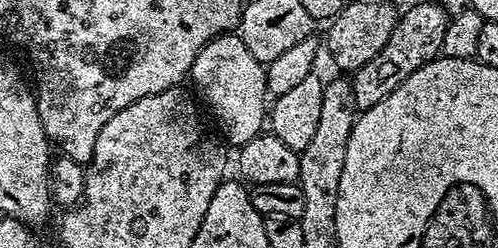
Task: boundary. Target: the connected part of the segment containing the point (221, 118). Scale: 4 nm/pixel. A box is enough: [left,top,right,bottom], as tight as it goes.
[189,32,267,148]

